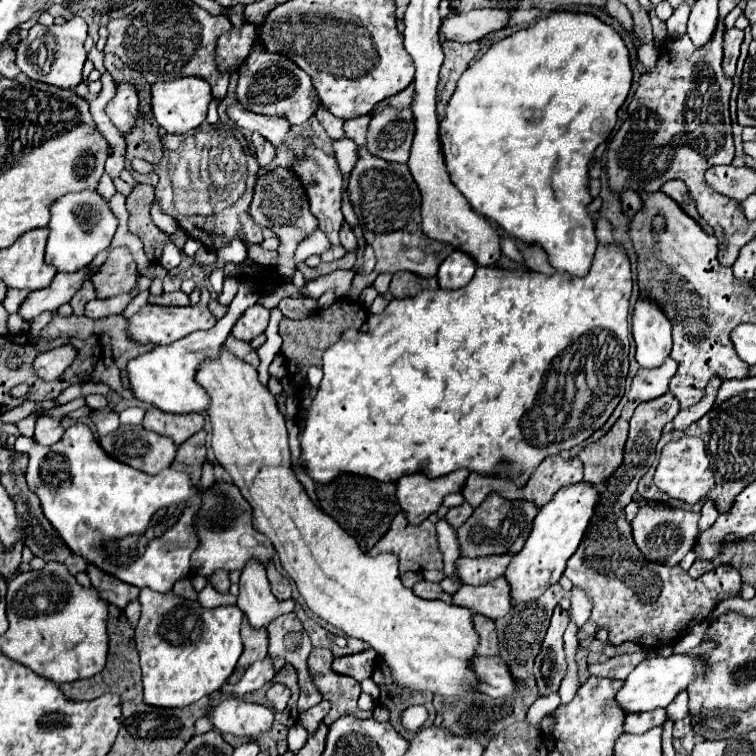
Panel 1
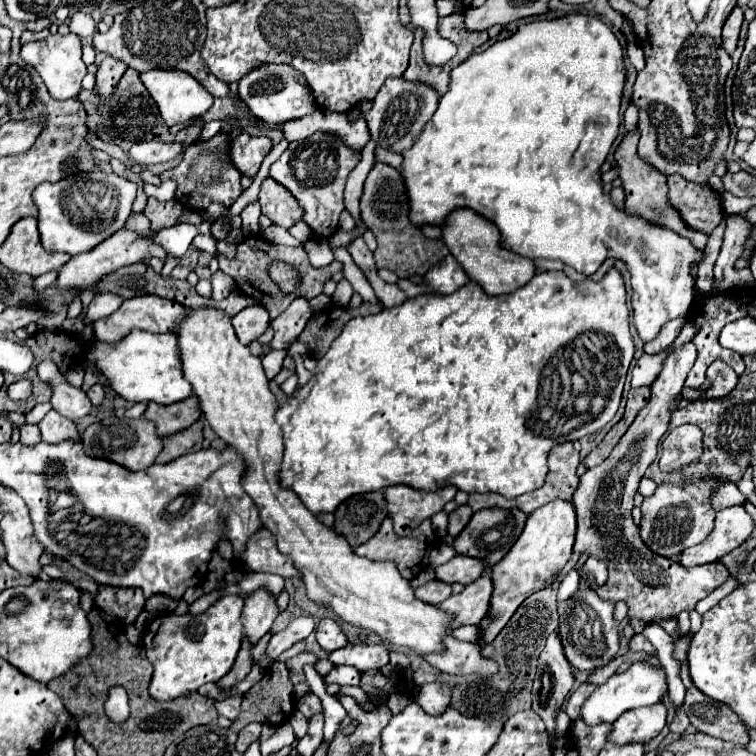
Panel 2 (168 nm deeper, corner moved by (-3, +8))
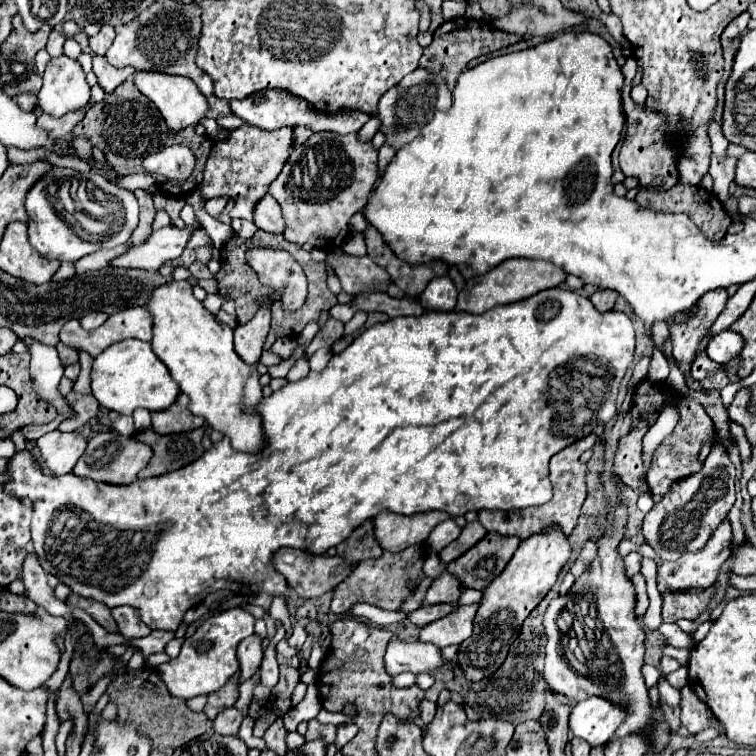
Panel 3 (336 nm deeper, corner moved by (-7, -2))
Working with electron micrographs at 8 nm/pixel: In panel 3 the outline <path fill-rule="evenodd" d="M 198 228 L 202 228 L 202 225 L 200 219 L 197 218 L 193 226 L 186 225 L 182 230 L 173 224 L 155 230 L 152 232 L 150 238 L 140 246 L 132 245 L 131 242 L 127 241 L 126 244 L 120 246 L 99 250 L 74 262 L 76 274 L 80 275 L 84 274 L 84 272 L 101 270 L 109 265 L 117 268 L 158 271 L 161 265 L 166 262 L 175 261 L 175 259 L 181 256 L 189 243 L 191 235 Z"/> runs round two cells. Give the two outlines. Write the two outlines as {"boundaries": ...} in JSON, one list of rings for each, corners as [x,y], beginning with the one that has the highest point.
{"boundaries":[[[[197,218],[193,226],[186,225],[182,230],[173,224],[155,230],[146,242],[140,246],[132,245],[125,254],[114,258],[111,267],[158,271],[161,265],[181,256],[198,228],[202,228],[202,225]]],[[[127,241],[126,244],[116,246],[113,248],[106,248],[89,254],[84,258],[74,262],[76,268],[76,274],[84,274],[84,272],[101,270],[111,265],[111,261],[122,254],[125,254],[125,251],[129,250],[132,243]]]]}

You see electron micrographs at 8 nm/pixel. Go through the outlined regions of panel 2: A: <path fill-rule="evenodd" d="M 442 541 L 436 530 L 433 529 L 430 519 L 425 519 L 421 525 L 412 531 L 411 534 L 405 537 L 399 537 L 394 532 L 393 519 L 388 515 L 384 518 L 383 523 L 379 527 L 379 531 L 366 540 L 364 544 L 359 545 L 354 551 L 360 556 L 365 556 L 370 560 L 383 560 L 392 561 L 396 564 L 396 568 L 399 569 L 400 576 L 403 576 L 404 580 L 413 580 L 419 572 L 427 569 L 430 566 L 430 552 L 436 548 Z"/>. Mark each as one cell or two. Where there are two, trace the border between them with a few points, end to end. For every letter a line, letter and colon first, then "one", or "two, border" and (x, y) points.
A: one

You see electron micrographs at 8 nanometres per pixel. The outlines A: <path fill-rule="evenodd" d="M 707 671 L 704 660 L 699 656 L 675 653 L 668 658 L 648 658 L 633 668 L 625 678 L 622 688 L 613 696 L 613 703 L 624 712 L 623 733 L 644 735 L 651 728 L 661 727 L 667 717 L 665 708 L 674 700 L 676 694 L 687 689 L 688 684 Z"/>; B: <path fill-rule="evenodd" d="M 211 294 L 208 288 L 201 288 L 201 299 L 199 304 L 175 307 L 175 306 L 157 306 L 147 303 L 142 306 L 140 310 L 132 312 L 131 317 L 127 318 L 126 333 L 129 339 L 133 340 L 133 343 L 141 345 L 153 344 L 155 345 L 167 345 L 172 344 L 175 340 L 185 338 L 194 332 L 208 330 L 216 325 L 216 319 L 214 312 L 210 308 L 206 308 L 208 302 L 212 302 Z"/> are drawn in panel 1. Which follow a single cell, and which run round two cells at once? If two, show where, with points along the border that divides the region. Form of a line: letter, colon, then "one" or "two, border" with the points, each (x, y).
A: two, border (664, 709), (660, 707), (655, 710), (632, 712), (625, 715)
B: one

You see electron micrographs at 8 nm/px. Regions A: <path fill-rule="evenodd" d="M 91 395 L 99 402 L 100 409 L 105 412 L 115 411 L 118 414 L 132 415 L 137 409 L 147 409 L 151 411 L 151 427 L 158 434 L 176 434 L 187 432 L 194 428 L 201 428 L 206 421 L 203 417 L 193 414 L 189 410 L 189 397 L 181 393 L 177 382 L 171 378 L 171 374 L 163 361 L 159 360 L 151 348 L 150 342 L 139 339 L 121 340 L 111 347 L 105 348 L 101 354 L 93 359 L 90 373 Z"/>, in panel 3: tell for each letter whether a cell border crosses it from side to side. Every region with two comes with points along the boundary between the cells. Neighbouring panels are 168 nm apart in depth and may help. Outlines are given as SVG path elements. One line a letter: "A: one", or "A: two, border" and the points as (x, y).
A: two, border (180, 392), (176, 399), (164, 409), (151, 411)

